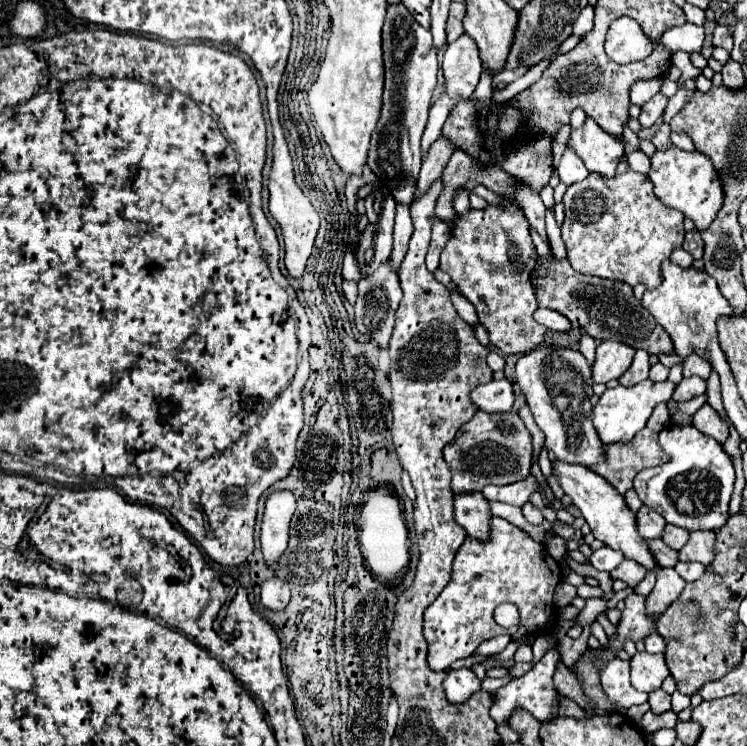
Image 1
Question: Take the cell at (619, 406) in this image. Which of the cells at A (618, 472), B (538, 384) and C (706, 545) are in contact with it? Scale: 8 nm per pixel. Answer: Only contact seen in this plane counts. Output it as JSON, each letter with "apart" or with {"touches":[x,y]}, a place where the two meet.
{"A":{"touches":[628,440]},"B":{"touches":[594,427]},"C":"apart"}

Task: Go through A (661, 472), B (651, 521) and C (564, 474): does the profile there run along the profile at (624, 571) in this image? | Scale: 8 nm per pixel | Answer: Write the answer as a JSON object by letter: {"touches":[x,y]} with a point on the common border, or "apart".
{"A":"apart","B":"apart","C":{"touches":[636,563]}}

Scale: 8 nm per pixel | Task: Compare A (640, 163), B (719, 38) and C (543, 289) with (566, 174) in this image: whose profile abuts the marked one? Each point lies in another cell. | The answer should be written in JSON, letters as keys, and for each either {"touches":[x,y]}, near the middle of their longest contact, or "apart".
{"A":"apart","B":"apart","C":"apart"}

